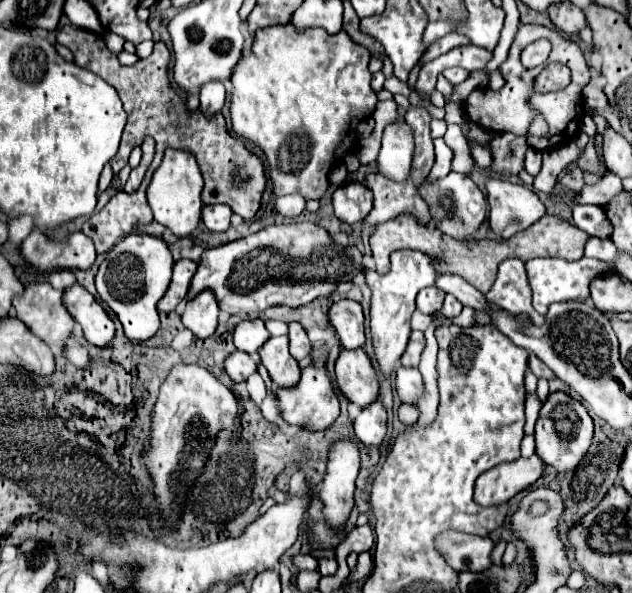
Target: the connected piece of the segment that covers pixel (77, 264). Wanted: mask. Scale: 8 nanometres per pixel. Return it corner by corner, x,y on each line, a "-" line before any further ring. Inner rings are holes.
32,230
18,246
20,256
38,268
46,270
88,270
96,260
94,242
82,232
70,234
62,242
46,238
42,232

